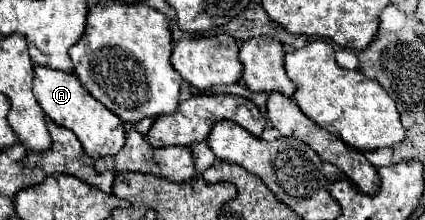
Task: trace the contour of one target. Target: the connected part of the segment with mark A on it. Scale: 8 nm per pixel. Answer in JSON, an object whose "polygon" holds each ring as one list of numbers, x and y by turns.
{"polygon":[[34,66,34,96,50,120,70,128,78,136,88,156,102,158,122,150,126,136,122,120,108,108,104,108,102,102,92,98,90,92,80,84,80,80,74,74,54,70,48,66]]}

